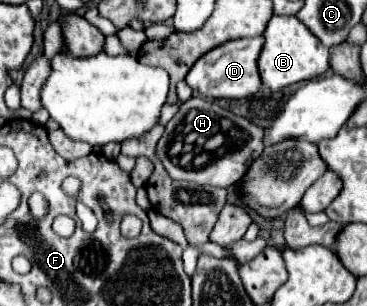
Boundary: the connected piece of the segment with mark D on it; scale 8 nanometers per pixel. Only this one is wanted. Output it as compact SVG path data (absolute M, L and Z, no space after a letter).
M264 36L256 38L238 38L238 40L228 40L206 54L202 54L196 64L190 68L186 82L188 86L198 92L200 96L208 98L248 98L254 96L262 88L262 78L258 74L258 56L264 46Z

